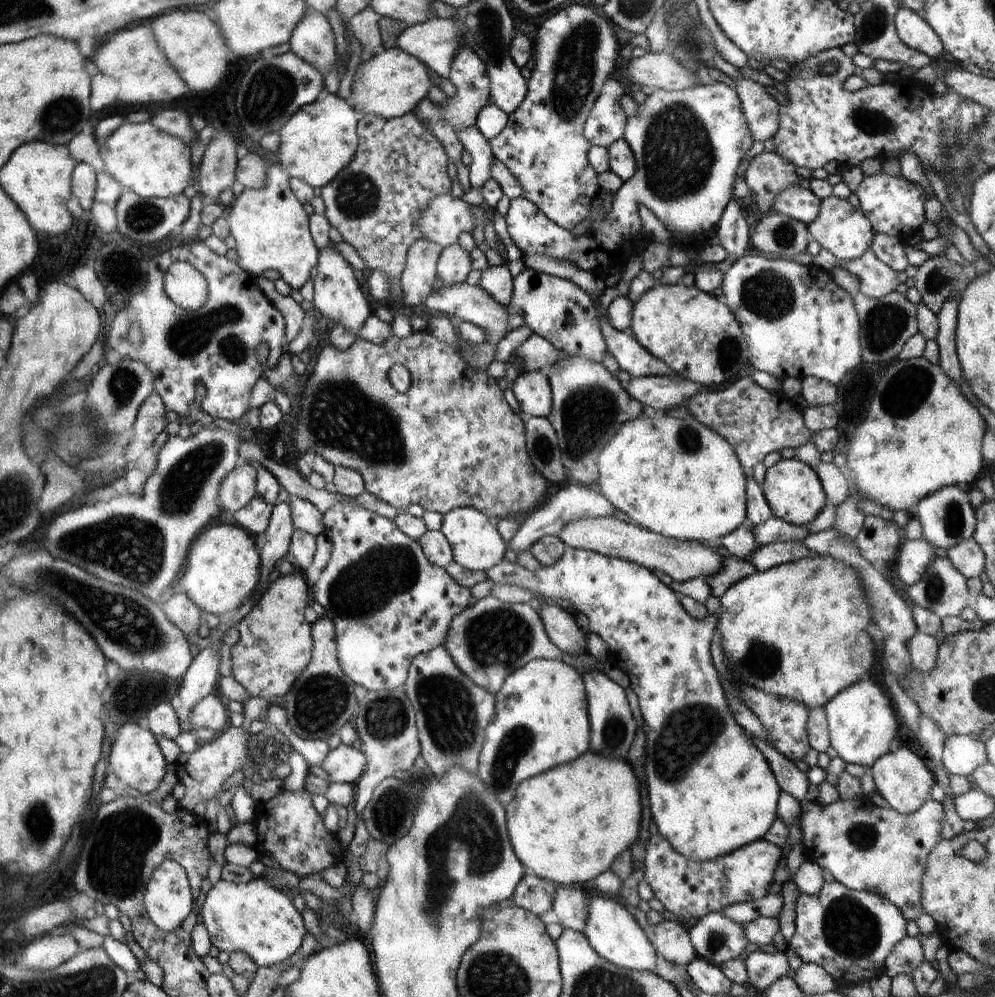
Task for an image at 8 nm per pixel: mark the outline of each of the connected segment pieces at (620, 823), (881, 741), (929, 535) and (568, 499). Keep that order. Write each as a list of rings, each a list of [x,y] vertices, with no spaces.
[[[586,752],[582,754],[580,758],[572,760],[570,764],[562,764],[554,770],[548,770],[544,774],[524,780],[516,788],[516,792],[512,802],[505,808],[507,831],[513,844],[513,849],[518,857],[518,860],[528,868],[532,868],[536,875],[540,878],[546,879],[556,886],[571,887],[572,884],[580,885],[582,882],[590,882],[595,878],[606,872],[610,868],[610,865],[614,862],[617,856],[624,852],[624,850],[631,848],[631,844],[638,836],[638,827],[640,826],[640,816],[642,816],[642,798],[640,798],[640,784],[630,768],[630,764],[626,760],[616,760],[616,758],[610,758],[610,756],[600,756],[600,754],[594,754],[594,752]]]
[[[868,677],[842,689],[823,709],[827,718],[831,752],[847,763],[869,768],[881,756],[890,752],[890,742],[902,724],[885,685],[875,683]]]
[[[954,485],[941,488],[925,496],[916,506],[916,516],[921,524],[923,539],[942,553],[960,542],[972,539],[977,518],[968,499],[968,490],[964,486]]]
[[[576,482],[558,490],[558,493],[550,496],[548,502],[541,507],[525,518],[519,531],[512,537],[512,540],[507,542],[507,548],[514,550],[517,554],[529,551],[535,542],[543,536],[556,534],[568,521],[577,518],[612,517],[615,510],[614,505],[604,495]]]

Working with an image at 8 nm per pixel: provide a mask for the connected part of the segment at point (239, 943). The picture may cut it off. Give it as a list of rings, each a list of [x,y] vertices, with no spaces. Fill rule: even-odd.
[[[263,878],[238,884],[220,879],[206,893],[200,911],[212,945],[227,953],[243,952],[258,968],[281,963],[298,952],[308,934],[292,899]]]

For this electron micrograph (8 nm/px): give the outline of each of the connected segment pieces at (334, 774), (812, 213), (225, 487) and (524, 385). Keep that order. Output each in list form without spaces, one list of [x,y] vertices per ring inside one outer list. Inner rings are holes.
[[[344,744],[330,749],[321,767],[328,773],[330,783],[355,784],[363,774],[366,757],[362,750]]]
[[[790,185],[773,200],[773,209],[790,218],[809,225],[820,214],[821,200],[810,189]]]
[[[242,462],[236,465],[221,482],[219,504],[222,508],[235,513],[254,497],[258,497],[257,470],[251,463]]]
[[[545,371],[522,373],[511,389],[524,414],[547,418],[552,412],[552,391]]]

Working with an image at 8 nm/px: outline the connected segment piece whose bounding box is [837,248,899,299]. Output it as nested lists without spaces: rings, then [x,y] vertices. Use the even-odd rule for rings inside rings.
[[[872,248],[859,259],[849,261],[838,259],[837,266],[845,268],[850,274],[856,276],[859,282],[859,292],[873,299],[896,291],[896,286],[899,284],[897,272],[878,260]]]

